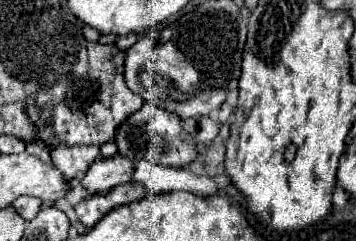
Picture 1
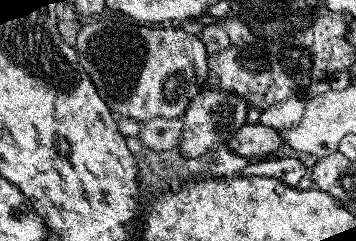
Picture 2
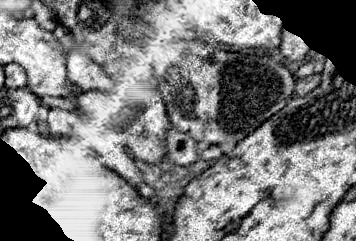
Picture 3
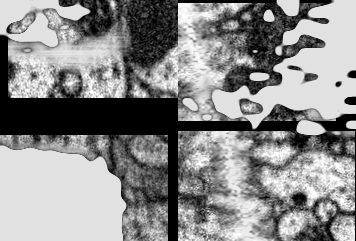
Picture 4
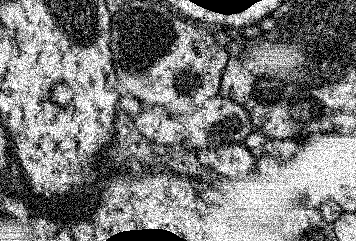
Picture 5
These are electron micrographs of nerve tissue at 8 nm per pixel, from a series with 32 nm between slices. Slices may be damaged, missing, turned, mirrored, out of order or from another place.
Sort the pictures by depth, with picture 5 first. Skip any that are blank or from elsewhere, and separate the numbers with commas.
5, 4, 2, 3, 1

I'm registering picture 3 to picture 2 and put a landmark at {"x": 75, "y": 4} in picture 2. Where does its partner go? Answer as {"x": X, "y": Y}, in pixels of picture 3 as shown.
{"x": 307, "y": 54}

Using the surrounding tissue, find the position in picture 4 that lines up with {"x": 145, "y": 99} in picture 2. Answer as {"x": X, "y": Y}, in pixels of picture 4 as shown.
{"x": 165, "y": 74}

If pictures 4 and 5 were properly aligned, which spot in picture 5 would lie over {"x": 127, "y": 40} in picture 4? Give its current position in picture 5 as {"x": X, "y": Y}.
{"x": 118, "y": 54}

